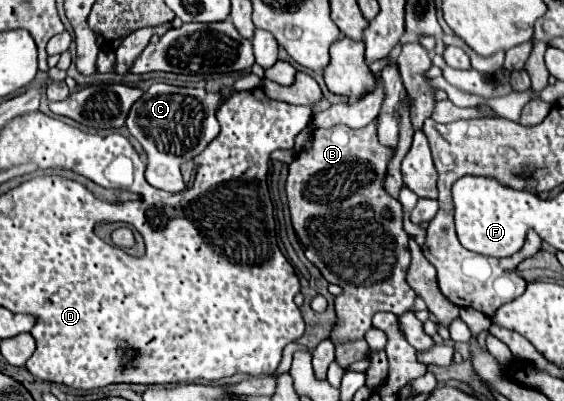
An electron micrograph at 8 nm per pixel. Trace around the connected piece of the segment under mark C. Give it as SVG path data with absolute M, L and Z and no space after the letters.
M156 82L138 102L132 104L126 126L148 156L146 180L150 186L172 194L186 190L180 164L198 156L220 134L216 110L222 102L224 96L220 92L210 94L204 88L180 88L166 82Z

